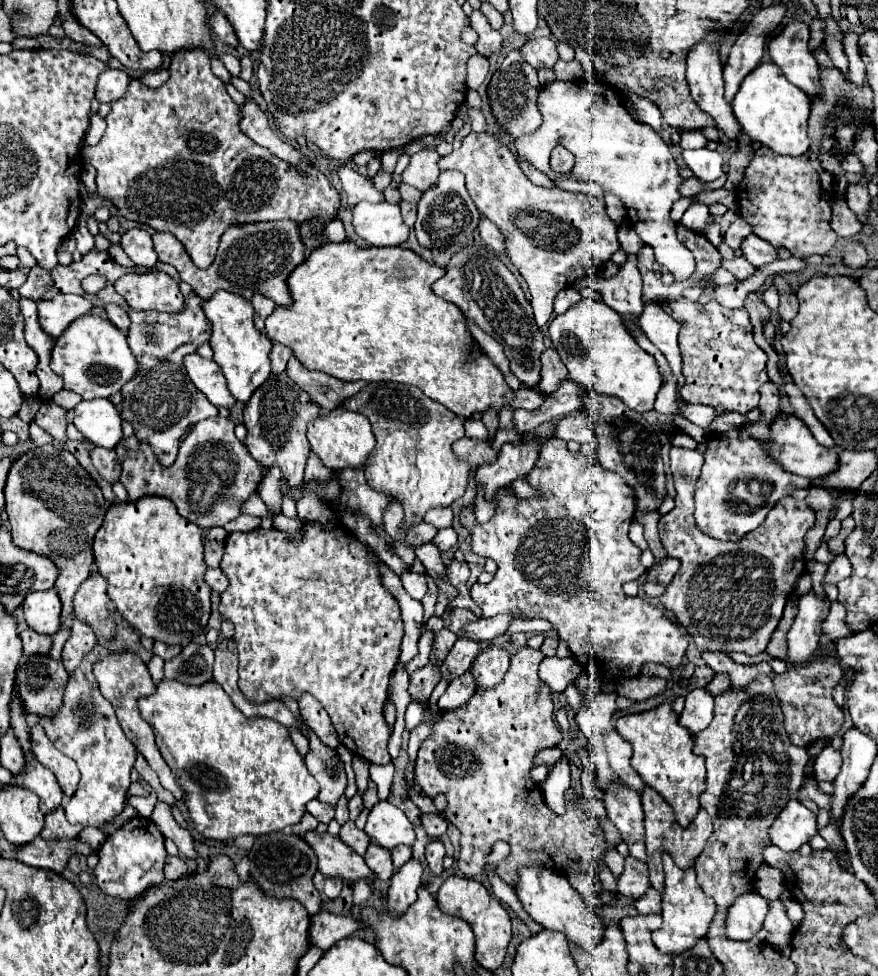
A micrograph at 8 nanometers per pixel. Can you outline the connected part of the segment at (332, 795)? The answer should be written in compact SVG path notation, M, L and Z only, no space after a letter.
M308 728L308 740L310 750L306 754L306 766L320 784L318 800L334 806L346 790L344 762L338 756L338 748L324 748L312 728Z

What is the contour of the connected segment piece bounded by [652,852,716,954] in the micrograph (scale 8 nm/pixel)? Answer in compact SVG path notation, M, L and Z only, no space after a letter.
M668 852L662 856L664 864L664 890L662 890L662 920L664 924L652 932L652 942L666 954L678 954L696 944L698 938L706 936L708 924L716 912L716 904L696 882L694 868L678 868Z

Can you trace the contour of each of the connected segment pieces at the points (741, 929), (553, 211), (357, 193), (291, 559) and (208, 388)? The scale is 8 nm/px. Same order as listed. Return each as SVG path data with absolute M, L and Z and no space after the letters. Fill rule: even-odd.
M748 892L738 896L728 908L726 934L732 940L750 940L762 928L764 916L768 912L768 902L758 892Z
M470 132L464 138L464 142L460 144L460 148L456 148L448 156L440 158L438 166L440 166L440 170L448 170L448 168L460 170L466 176L466 190L468 190L470 198L474 200L476 208L500 228L504 242L506 242L506 248L508 248L508 254L510 254L510 260L518 268L522 278L526 280L528 290L532 294L530 304L534 308L534 318L536 318L536 324L538 324L540 330L548 324L548 320L552 316L552 302L554 302L556 294L564 288L572 286L572 282L576 278L584 276L588 272L588 268L600 266L606 260L610 260L610 256L620 248L620 242L616 238L618 228L608 218L606 206L604 206L602 200L588 196L588 194L582 194L582 192L574 194L574 192L564 192L564 190L558 190L558 188L548 190L548 188L534 186L524 176L524 172L520 170L512 152L506 146L502 146L496 140L496 136L492 136L488 132L480 132L480 134ZM608 232L612 232L610 242L606 240ZM600 238L604 240L604 248L594 246L594 242L598 242Z
M342 166L342 168L338 168L338 176L342 180L342 188L348 196L350 206L356 206L362 200L366 200L366 202L384 200L384 196L374 188L374 184L366 176L360 176L356 170Z
M304 524L304 536L300 540L290 540L288 536L284 536L280 530L252 530L252 532L232 532L226 538L226 546L224 546L224 556L220 562L220 570L226 574L228 578L228 588L220 594L220 614L224 620L234 622L234 636L232 640L236 642L238 648L238 656L240 656L240 680L238 686L244 694L244 698L252 704L262 704L268 700L276 700L280 696L290 696L294 700L298 700L304 692L310 692L312 696L316 696L326 712L332 718L332 724L336 728L336 734L340 738L340 742L352 750L354 754L362 756L368 762L374 764L390 764L392 758L388 754L388 740L392 736L392 728L388 726L386 718L384 718L384 704L388 700L388 678L394 672L394 666L398 664L398 656L400 656L400 640L402 640L402 618L400 618L400 608L398 602L384 590L384 586L380 584L380 576L376 572L376 562L372 560L372 554L368 552L368 548L344 526L334 526L330 530L320 528L318 524Z
M188 354L184 358L184 366L194 386L202 394L206 394L206 398L214 406L232 408L236 404L236 400L232 400L232 394L226 388L226 378L222 376L220 366L214 360L206 360L200 354Z

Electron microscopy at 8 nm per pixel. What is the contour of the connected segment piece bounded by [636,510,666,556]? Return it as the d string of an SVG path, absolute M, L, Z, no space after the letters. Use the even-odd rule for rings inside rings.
M636 512L636 522L640 522L644 526L644 536L646 536L646 542L652 550L654 556L666 556L662 544L660 544L660 538L658 538L658 520L660 520L660 512Z

